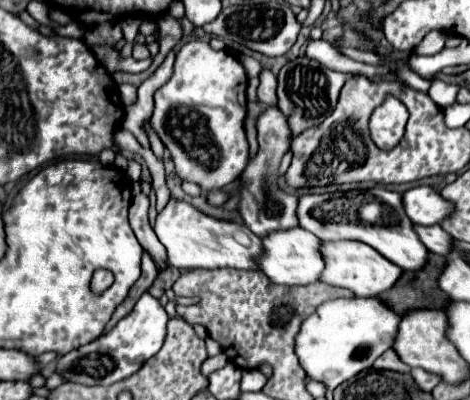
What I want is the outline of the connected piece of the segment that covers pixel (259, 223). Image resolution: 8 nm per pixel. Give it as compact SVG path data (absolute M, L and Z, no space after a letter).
M277 108L265 110L257 120L257 132L259 132L259 152L249 162L249 166L243 170L241 178L241 190L239 190L239 204L237 210L243 216L243 224L257 236L265 236L273 230L287 230L297 226L295 218L295 204L297 196L287 194L279 188L279 164L285 152L291 148L291 128L285 120L285 116Z

